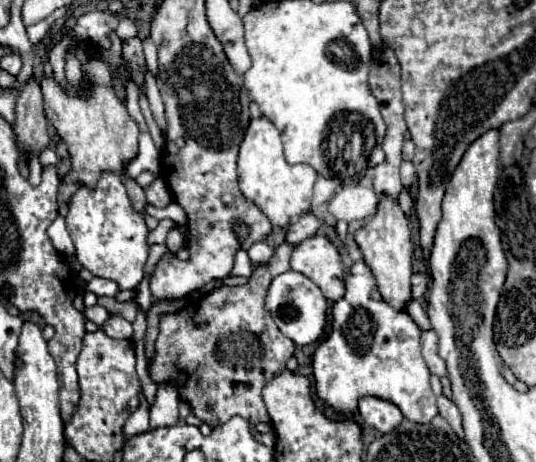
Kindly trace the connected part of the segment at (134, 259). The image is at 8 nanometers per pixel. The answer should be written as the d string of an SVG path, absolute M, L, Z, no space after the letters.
M101 172L99 182L93 188L85 184L79 186L71 196L65 222L75 244L75 258L83 268L87 268L93 276L117 282L121 290L137 288L143 278L149 252L149 228L143 220L143 214L133 208L125 184L117 172Z

